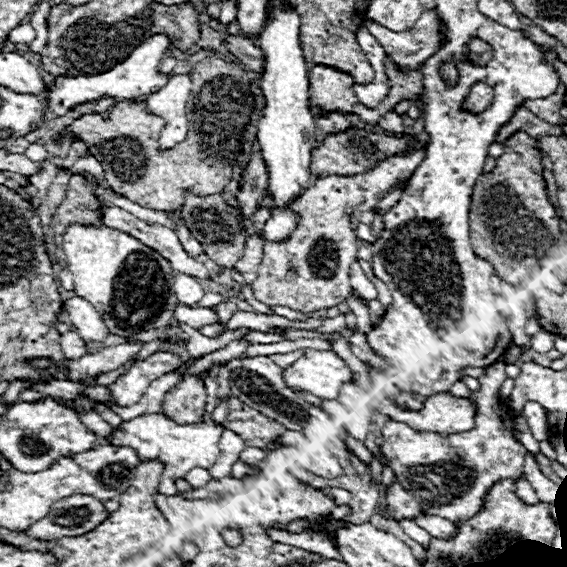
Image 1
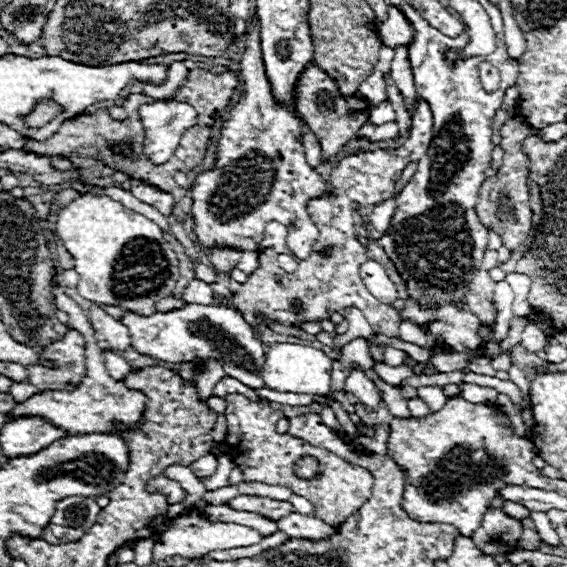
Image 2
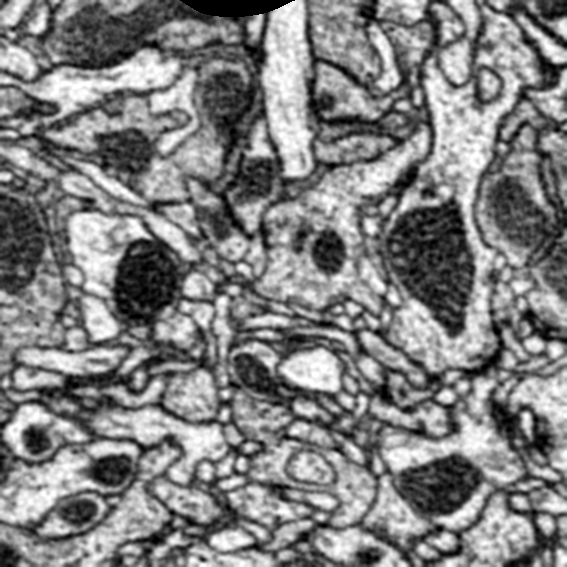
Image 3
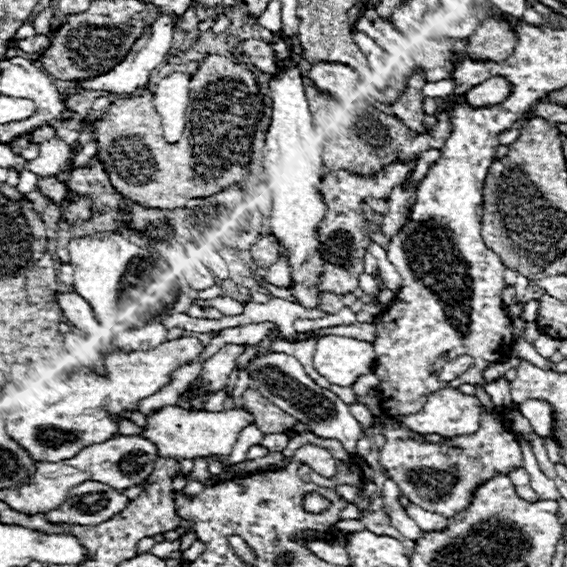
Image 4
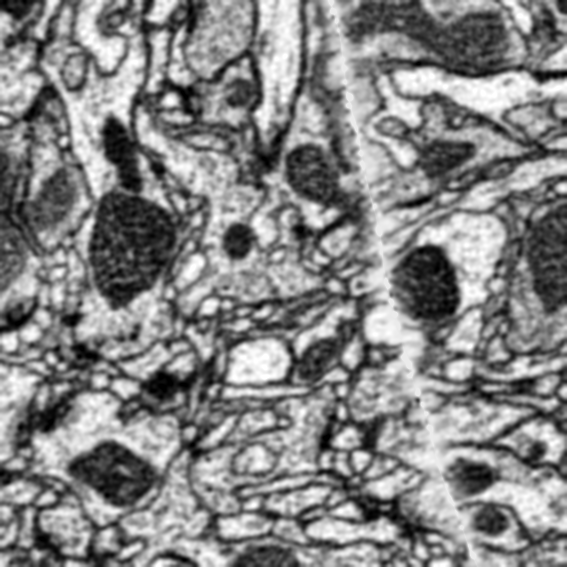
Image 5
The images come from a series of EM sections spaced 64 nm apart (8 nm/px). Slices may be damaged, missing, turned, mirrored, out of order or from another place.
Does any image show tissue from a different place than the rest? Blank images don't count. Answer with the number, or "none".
none

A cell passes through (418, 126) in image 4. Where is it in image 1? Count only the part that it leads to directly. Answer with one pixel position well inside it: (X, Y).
(392, 123)

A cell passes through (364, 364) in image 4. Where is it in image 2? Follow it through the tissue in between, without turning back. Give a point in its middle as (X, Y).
(288, 368)

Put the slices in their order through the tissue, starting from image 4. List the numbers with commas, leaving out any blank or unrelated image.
4, 1, 3, 5, 2

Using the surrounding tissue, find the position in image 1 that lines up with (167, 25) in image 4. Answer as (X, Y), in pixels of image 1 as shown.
(167, 26)

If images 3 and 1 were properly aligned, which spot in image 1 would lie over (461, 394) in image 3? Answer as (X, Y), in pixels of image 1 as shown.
(468, 388)

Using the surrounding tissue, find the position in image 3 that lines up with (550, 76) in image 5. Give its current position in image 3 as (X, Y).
(19, 68)

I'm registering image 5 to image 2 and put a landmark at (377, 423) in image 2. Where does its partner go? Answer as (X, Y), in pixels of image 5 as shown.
(186, 415)

